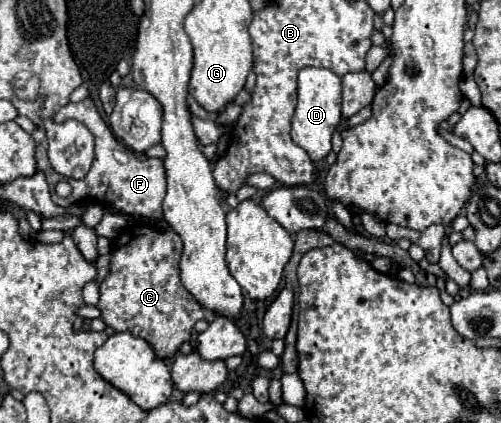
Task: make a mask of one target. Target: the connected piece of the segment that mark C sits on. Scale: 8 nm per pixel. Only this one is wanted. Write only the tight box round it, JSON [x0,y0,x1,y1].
[96,227,216,359]

